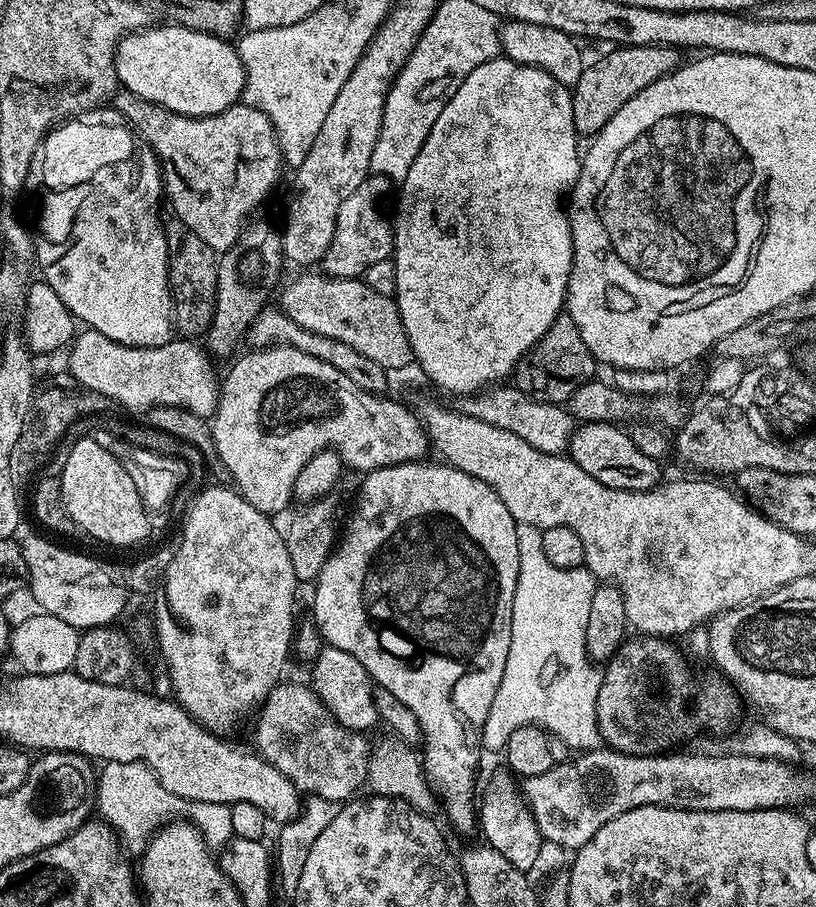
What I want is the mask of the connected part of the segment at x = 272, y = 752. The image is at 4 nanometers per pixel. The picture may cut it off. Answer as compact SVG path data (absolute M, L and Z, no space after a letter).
M307 683L277 684L255 716L255 751L277 767L301 794L347 802L359 793L356 791L360 787L365 787L370 755L369 737L339 724Z

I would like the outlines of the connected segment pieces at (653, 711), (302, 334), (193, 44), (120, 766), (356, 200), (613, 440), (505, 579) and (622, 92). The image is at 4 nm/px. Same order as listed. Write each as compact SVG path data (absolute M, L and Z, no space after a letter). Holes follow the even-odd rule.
M641 635L640 640L625 639L621 649L607 663L604 681L600 684L600 697L596 699L596 717L600 727L600 739L607 747L631 756L650 756L673 747L675 740L688 740L709 728L720 732L728 727L742 705L741 697L727 679L719 675L708 676L699 688L692 677L692 668L675 648L675 643L659 636ZM636 695L636 701L628 696Z
M266 306L261 310L256 321L248 327L246 340L256 350L277 346L297 348L330 366L334 366L334 370L342 370L342 374L346 374L346 378L350 378L350 382L354 382L354 386L367 392L387 393L390 376L386 369L378 366L378 362L366 358L366 354L358 354L358 350L346 346L346 342L334 342L334 338L326 338L322 334L302 330L302 326L298 326L298 322L294 322L287 314L281 312L279 307Z
M164 22L161 25L161 28L149 26L130 32L116 45L116 79L127 91L183 116L213 116L243 97L244 67L235 43L222 36L212 37L209 32L183 28L180 24Z
M140 760L138 762L107 761L99 769L96 778L96 806L105 824L114 829L121 845L125 849L143 849L152 839L152 834L166 824L181 818L193 824L204 835L208 847L220 850L232 839L230 824L230 807L218 802L194 802L186 798L178 798L178 794L170 794L162 782Z
M369 174L357 189L341 204L337 216L337 228L324 254L322 268L334 278L355 280L363 277L370 266L389 259L392 254L392 220L384 213L384 195L390 181L386 176Z
M581 423L572 433L567 455L578 466L582 466L582 470L586 470L586 474L590 474L590 478L598 478L598 482L602 482L602 486L610 486L614 490L641 492L655 488L662 480L662 476L660 476L661 461L642 454L642 450L638 450L638 446L634 446L627 431L615 423Z
M413 462L411 464L399 464L398 466L386 466L379 468L373 472L367 473L363 477L364 480L360 484L360 497L356 500L356 509L352 512L352 517L348 520L348 525L343 525L342 535L339 537L338 543L333 547L332 553L326 558L326 562L322 566L320 573L316 575L314 587L316 593L312 596L312 616L311 619L319 630L323 643L330 648L338 650L346 650L346 654L354 654L354 658L358 658L358 662L362 662L362 666L366 666L366 670L372 675L373 681L379 687L390 690L390 694L394 694L394 698L398 698L398 702L403 702L406 706L410 706L410 710L414 710L414 718L418 718L418 726L422 737L422 763L424 765L424 774L428 777L428 783L431 784L433 792L436 793L436 799L442 805L442 812L448 815L448 820L460 832L476 832L478 828L478 788L476 792L476 763L480 760L480 752L482 753L482 741L484 739L484 727L486 726L486 718L490 714L490 702L494 702L494 694L498 694L498 682L502 682L502 670L506 670L506 654L510 654L510 626L512 625L512 603L514 602L514 590L518 582L518 534L516 533L517 522L510 514L510 510L506 510L506 502L502 502L502 498L498 498L498 494L494 494L494 490L490 486L486 486L486 482L482 482L478 478L474 478L470 474L466 474L462 470L453 468L452 465L443 462L437 464L428 464L429 462Z
M629 44L616 46L608 51L612 52L598 57L593 64L591 61L585 67L582 78L578 78L578 82L571 85L574 126L581 137L595 136L602 130L602 126L606 126L606 122L610 122L610 118L614 118L614 114L618 114L618 110L622 110L622 106L626 106L626 102L630 102L630 98L634 98L634 94L658 82L658 78L676 71L682 63L681 49L658 44L650 46Z

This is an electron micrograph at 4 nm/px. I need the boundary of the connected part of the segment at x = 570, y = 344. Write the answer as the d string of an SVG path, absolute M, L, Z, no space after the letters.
M562 314L517 364L514 387L538 402L564 406L580 386L597 375L596 368L598 361L590 354L586 342L582 342L582 334L578 334L574 318Z

